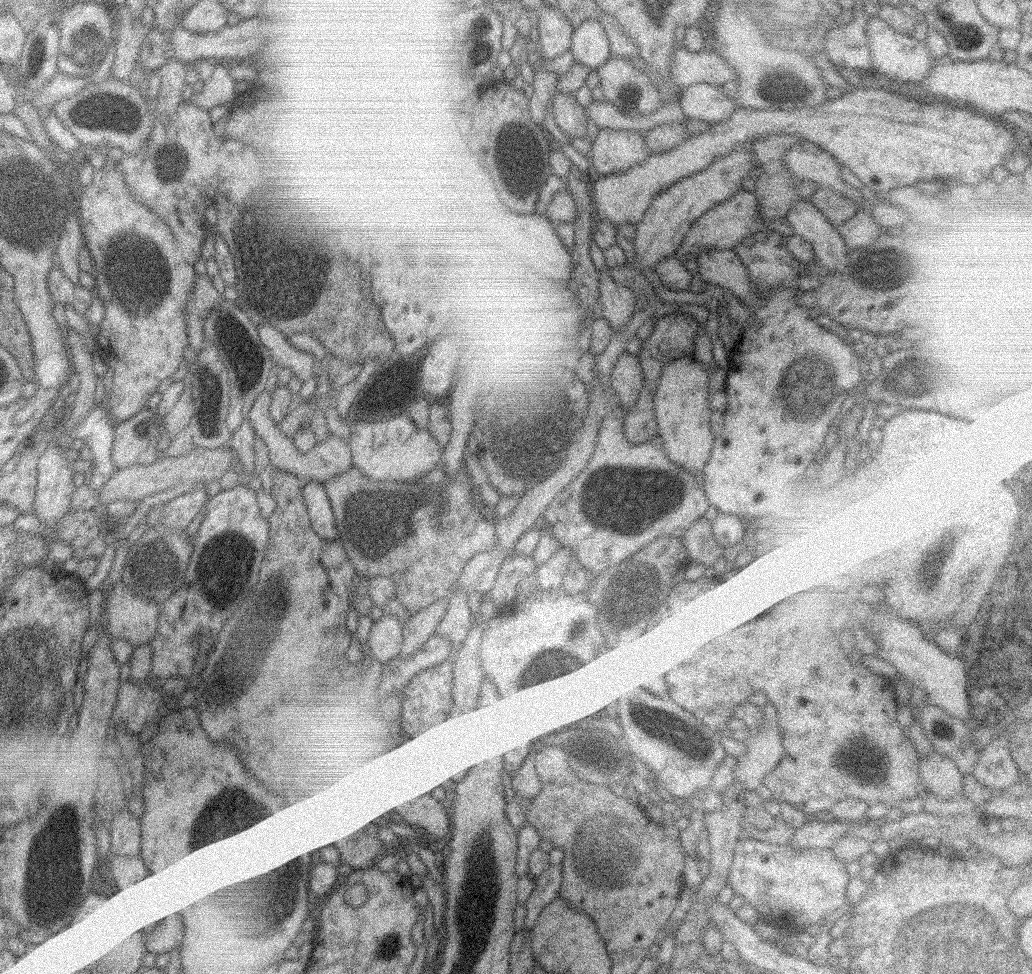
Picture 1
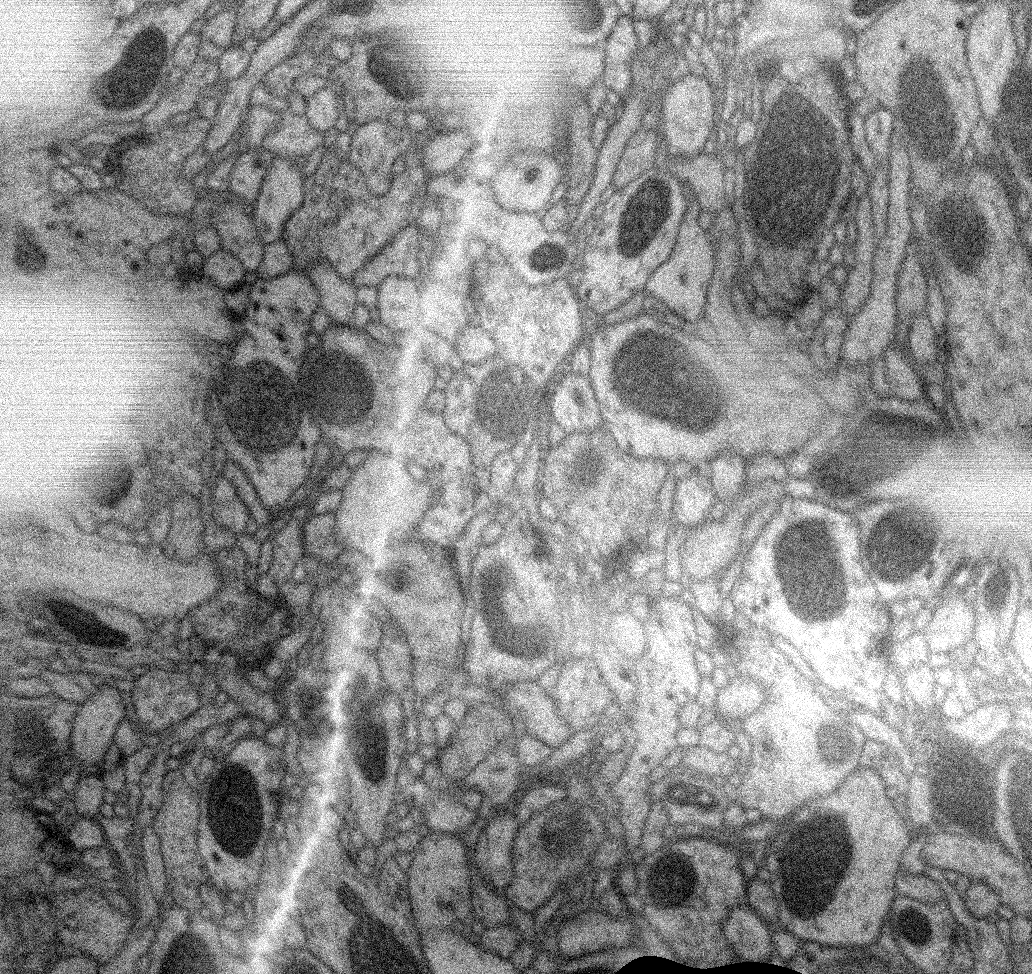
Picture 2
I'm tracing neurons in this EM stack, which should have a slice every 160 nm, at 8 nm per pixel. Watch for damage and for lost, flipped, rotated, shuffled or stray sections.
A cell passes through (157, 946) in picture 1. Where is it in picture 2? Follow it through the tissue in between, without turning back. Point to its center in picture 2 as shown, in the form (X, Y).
(983, 859)

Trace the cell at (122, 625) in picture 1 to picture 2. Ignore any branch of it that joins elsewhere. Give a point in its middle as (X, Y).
(951, 627)

